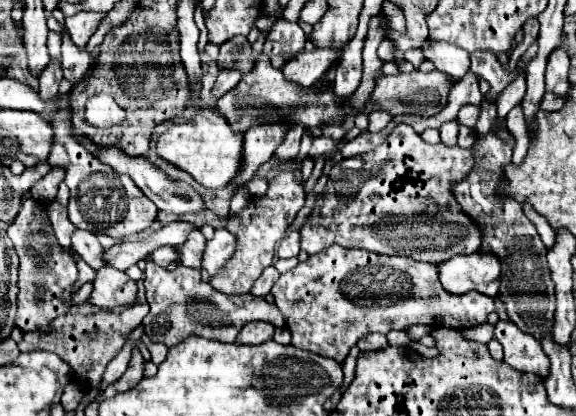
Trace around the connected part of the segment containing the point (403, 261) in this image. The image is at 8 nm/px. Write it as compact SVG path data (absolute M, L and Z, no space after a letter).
M338 244L310 256L306 262L300 262L294 270L282 274L272 288L272 296L276 300L278 310L284 316L286 328L292 334L290 344L326 358L334 358L338 364L344 362L350 348L360 338L372 332L388 334L390 330L404 330L412 324L472 328L484 324L488 314L494 310L494 300L478 292L468 292L462 296L446 292L438 282L438 270L434 264L416 262L406 256L384 256L368 250L348 250Z

